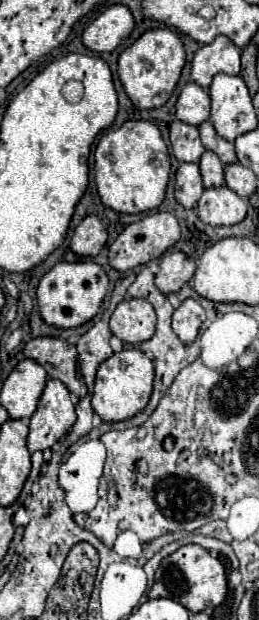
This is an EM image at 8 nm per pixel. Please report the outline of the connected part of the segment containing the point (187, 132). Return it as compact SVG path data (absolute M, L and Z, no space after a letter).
M172 121L170 123L170 143L172 143L172 153L180 163L200 163L202 153L206 151L198 127L182 123L182 121Z

